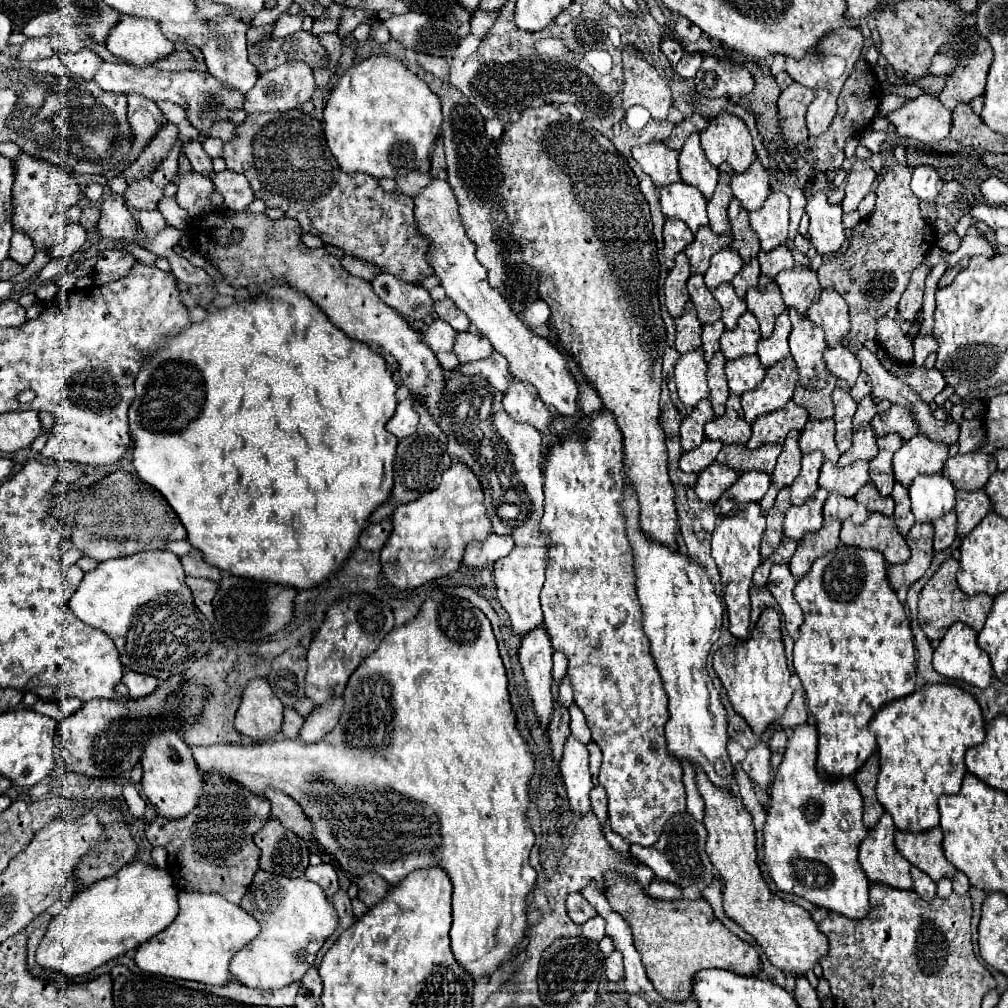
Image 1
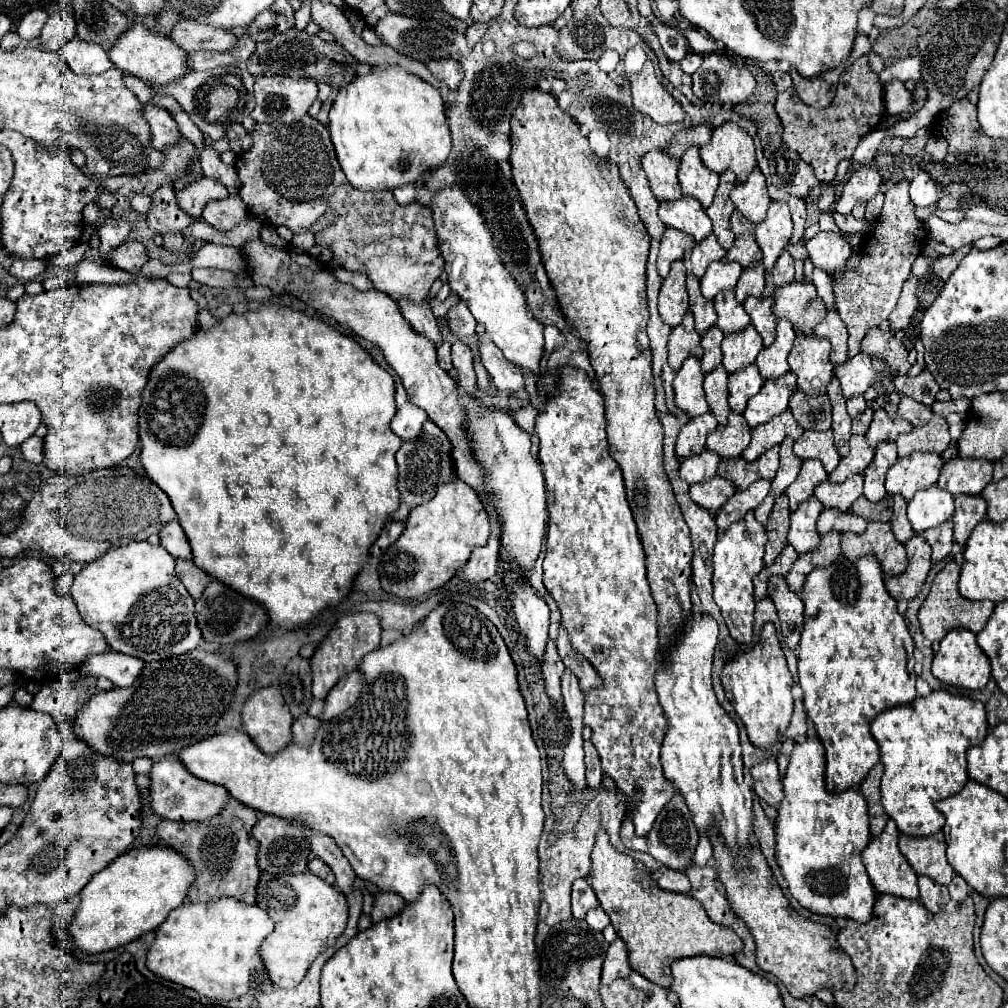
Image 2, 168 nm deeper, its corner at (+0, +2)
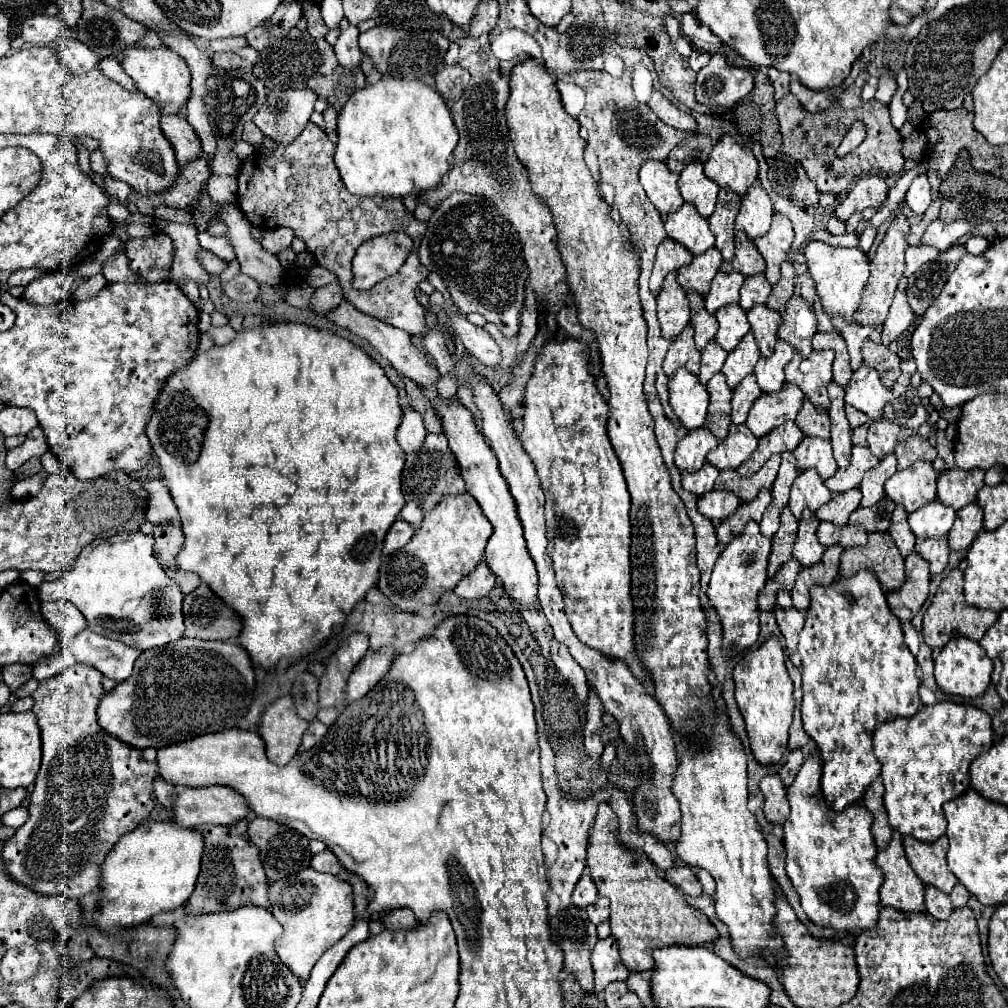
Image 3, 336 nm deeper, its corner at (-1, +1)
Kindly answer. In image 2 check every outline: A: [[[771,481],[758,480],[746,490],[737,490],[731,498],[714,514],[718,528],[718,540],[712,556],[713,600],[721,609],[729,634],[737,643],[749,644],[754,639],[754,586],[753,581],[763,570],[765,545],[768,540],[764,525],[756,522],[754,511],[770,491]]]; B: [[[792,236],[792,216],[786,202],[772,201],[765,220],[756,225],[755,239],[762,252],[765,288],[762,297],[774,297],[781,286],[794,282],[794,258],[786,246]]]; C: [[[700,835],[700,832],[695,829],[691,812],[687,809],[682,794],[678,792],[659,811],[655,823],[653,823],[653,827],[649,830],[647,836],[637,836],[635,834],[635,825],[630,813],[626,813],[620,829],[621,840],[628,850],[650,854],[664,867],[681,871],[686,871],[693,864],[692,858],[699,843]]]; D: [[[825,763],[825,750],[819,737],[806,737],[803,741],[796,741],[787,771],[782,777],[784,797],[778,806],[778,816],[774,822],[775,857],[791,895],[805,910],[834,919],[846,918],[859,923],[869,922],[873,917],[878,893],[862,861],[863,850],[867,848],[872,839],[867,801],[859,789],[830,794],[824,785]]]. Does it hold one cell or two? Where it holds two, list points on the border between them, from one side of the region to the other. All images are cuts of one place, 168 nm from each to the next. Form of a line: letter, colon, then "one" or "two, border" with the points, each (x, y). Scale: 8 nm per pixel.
A: two, border (753, 511), (750, 510), (726, 529), (719, 532)
B: two, border (786, 249), (776, 258), (770, 271), (766, 273)
C: one
D: one

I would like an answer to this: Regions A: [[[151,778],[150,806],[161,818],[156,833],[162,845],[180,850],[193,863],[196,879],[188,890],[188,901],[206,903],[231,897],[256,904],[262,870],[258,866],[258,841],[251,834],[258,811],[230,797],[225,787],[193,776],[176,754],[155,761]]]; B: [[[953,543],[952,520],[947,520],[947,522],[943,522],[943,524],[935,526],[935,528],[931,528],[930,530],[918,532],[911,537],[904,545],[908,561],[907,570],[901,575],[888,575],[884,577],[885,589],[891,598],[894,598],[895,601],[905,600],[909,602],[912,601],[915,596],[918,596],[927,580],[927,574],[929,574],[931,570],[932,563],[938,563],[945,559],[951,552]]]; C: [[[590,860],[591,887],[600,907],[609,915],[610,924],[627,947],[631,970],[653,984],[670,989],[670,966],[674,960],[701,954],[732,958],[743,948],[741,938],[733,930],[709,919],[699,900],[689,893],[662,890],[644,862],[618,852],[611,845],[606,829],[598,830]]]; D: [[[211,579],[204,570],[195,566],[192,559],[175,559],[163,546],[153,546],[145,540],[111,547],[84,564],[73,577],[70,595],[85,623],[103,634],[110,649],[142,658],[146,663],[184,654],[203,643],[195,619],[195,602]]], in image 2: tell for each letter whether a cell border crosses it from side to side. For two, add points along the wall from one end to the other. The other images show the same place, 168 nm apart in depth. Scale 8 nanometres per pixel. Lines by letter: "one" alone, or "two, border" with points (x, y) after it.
A: two, border (229, 796), (224, 808), (217, 815), (208, 819), (190, 822), (161, 819)
B: two, border (916, 534), (931, 548), (930, 557), (932, 562)
C: one
D: two, border (176, 559), (174, 573), (195, 601)

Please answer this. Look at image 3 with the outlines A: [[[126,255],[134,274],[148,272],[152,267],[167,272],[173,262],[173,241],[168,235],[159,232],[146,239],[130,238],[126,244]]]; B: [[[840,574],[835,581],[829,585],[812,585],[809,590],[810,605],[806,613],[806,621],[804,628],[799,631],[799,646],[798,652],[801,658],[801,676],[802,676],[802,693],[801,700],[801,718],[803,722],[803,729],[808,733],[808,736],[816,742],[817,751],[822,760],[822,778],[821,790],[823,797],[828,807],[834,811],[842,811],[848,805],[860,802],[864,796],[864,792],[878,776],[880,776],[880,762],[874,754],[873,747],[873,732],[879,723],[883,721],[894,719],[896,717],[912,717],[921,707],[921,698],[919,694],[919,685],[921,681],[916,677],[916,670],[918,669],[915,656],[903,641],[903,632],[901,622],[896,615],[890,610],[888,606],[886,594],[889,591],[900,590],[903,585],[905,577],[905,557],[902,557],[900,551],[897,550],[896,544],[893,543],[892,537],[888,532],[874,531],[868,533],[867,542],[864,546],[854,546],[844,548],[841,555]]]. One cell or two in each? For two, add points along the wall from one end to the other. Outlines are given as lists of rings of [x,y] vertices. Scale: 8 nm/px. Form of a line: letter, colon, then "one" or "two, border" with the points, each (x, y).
A: one
B: two, border (840, 574), (847, 576), (859, 568), (868, 568), (874, 573), (879, 585), (886, 592)

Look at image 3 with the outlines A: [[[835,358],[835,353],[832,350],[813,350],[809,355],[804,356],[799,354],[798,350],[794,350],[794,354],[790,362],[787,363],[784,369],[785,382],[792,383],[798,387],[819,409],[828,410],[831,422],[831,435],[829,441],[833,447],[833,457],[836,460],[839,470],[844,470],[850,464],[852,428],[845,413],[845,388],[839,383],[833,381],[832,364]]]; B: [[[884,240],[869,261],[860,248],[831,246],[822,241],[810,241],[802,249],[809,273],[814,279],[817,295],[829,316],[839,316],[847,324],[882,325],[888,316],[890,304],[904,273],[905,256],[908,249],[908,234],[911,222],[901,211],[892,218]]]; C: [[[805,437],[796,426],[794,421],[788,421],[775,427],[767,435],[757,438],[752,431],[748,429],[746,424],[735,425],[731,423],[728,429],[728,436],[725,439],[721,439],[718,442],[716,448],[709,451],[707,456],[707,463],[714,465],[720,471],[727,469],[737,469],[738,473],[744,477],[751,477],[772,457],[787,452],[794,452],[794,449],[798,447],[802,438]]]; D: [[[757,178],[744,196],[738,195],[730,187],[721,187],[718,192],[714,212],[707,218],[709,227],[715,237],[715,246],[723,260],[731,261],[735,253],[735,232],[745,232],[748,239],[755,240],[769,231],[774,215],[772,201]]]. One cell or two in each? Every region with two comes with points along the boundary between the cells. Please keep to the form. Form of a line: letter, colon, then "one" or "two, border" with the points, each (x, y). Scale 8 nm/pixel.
A: two, border (832, 379), (826, 386), (826, 392), (830, 401), (828, 410)
B: two, border (869, 261), (867, 281), (863, 287), (858, 306), (852, 314), (850, 320), (852, 322)
C: two, border (758, 438), (755, 449), (737, 468)
D: two, border (741, 196), (738, 210), (734, 217), (735, 231)

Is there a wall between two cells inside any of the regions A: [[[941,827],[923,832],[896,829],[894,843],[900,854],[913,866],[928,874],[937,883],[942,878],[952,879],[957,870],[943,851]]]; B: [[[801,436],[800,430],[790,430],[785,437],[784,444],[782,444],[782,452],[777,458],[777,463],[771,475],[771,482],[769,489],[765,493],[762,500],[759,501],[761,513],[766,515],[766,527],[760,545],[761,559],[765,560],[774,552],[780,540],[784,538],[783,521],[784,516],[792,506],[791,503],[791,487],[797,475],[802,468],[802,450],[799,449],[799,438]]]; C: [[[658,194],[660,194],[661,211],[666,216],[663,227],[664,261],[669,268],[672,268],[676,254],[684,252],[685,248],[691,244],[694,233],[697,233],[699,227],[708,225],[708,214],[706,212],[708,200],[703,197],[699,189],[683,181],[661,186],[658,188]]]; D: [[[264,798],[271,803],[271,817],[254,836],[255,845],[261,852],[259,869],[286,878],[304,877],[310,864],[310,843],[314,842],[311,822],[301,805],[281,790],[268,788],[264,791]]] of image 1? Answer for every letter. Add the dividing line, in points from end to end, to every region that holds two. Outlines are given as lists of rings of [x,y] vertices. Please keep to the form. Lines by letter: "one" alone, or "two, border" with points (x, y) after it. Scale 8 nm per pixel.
A: one
B: two, border (789, 486), (784, 486), (776, 494), (772, 506), (764, 513)
C: two, border (666, 218), (675, 217), (680, 219), (693, 233)
D: two, border (271, 817), (276, 817), (286, 827), (310, 842)

